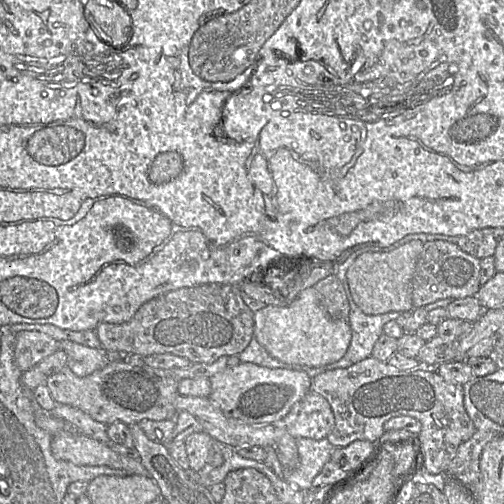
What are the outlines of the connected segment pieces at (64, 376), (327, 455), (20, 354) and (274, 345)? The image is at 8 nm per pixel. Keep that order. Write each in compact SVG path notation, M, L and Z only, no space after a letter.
M222 356L211 363L193 363L187 367L171 369L137 366L120 359L84 377L77 376L70 368L65 367L49 376L45 385L58 404L78 408L106 426L114 422L131 425L144 419L174 419L177 413L174 401L178 395L178 383L186 378L211 378L228 367L228 358L229 356Z
M296 438L299 454L299 464L294 470L285 470L277 457L274 446L264 447L267 457L264 463L279 477L284 478L294 488L305 492L312 487L314 478L319 474L323 466L330 461L335 450L327 438L314 440L311 438Z
M20 331L15 337L14 359L23 373L59 349L59 341L38 331Z
M313 287L284 306L267 305L254 312L254 337L274 358L297 366L321 367L340 360L350 345L348 320L334 319L323 309Z

